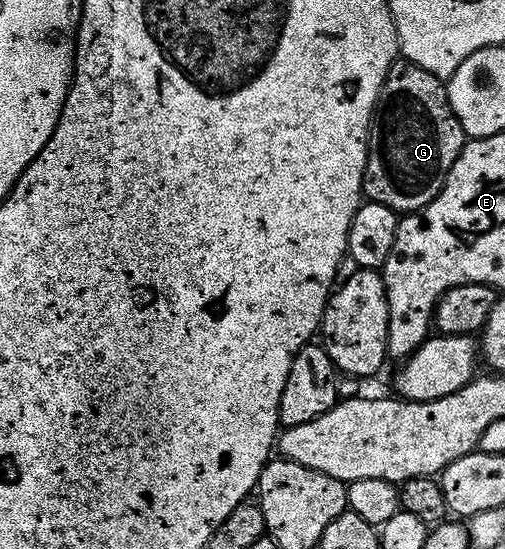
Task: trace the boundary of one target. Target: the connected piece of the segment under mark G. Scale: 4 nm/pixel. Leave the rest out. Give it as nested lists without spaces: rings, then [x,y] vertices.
[[[401,57],[390,67],[373,109],[369,157],[365,160],[363,195],[368,202],[387,205],[398,213],[426,207],[440,193],[451,165],[467,142],[449,104],[446,84]]]

